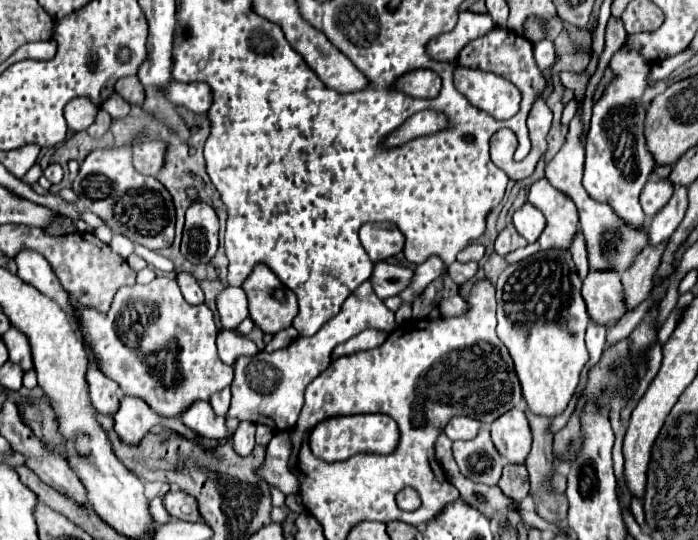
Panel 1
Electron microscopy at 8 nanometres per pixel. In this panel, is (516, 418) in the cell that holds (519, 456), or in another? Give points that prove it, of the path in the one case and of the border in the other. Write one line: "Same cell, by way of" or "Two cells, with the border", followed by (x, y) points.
Same cell, by way of (521, 437)

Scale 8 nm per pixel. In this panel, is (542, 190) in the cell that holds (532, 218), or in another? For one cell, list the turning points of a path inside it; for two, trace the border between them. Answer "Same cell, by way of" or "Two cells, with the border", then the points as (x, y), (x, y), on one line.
Two cells, with the border (528, 203), (538, 208), (538, 210), (541, 210), (542, 214), (544, 214), (546, 219), (546, 227), (544, 228), (542, 235), (533, 244), (529, 243)

